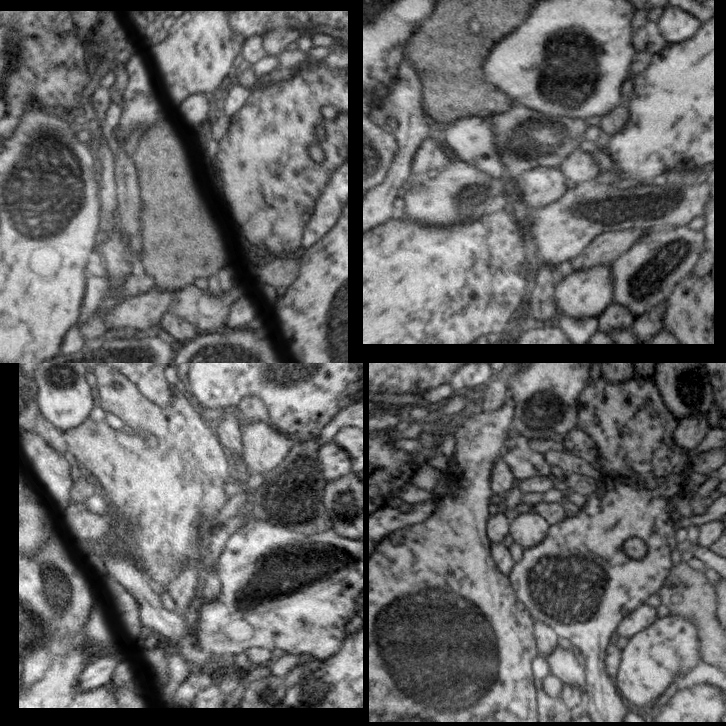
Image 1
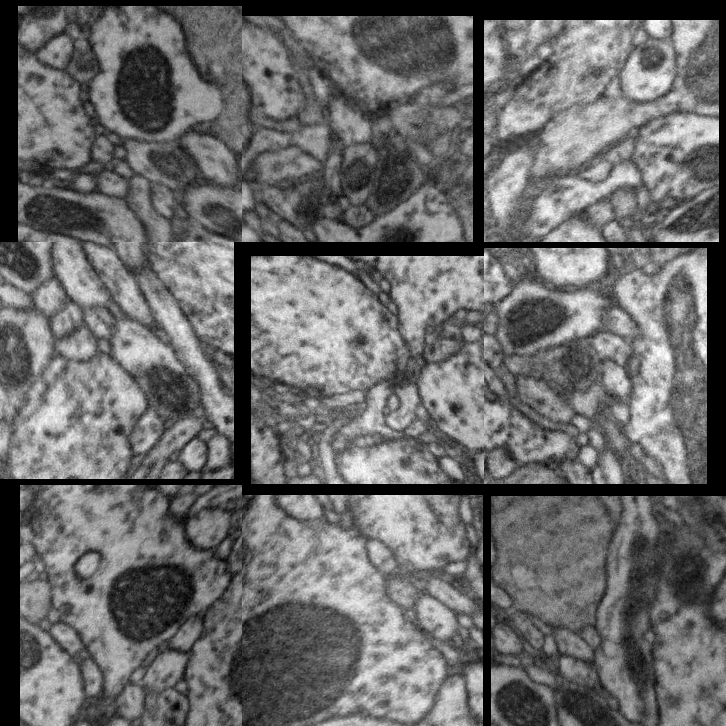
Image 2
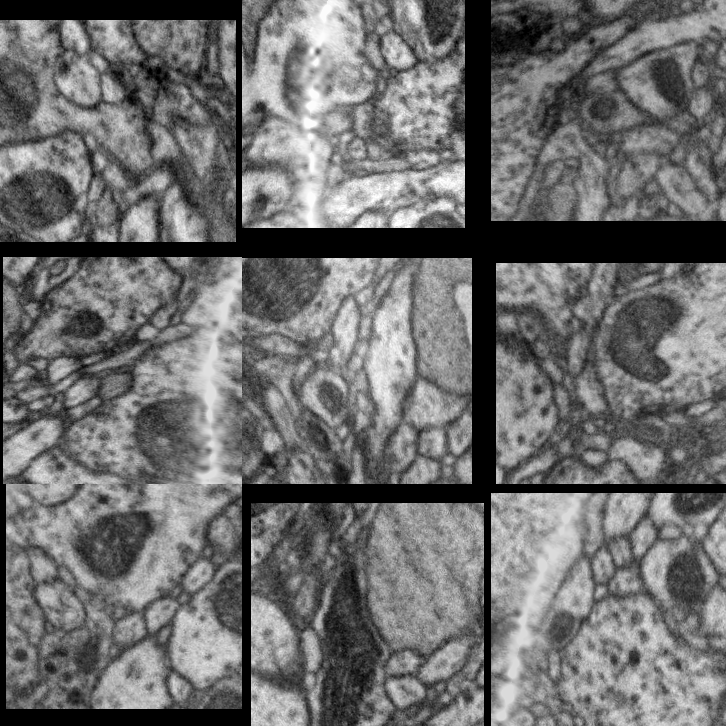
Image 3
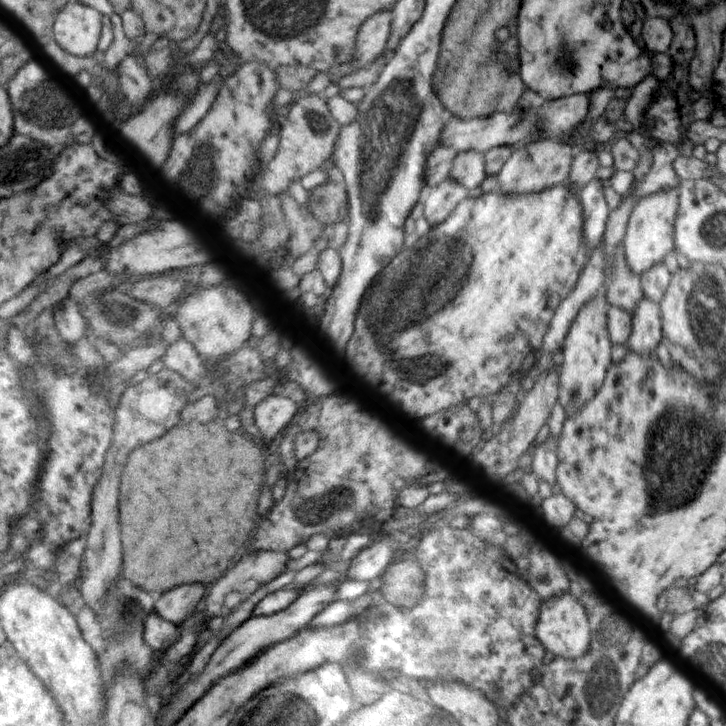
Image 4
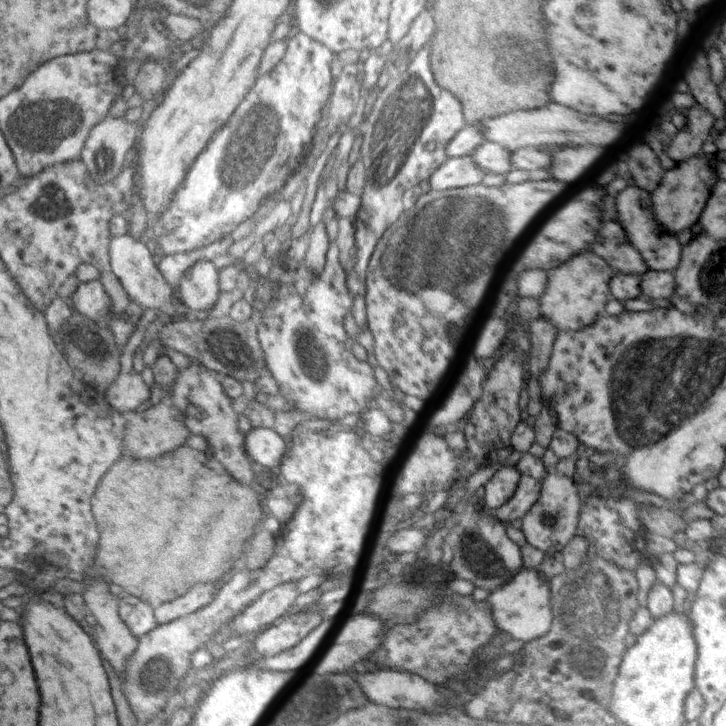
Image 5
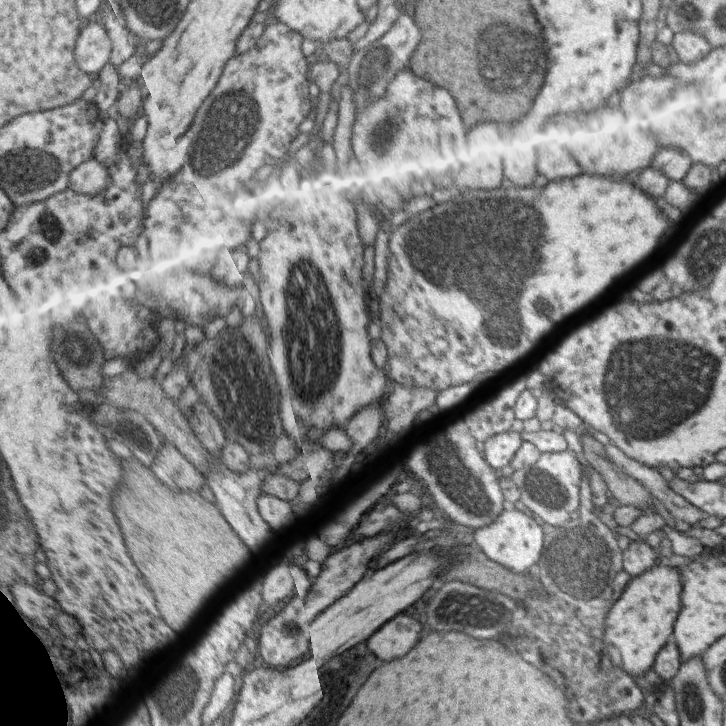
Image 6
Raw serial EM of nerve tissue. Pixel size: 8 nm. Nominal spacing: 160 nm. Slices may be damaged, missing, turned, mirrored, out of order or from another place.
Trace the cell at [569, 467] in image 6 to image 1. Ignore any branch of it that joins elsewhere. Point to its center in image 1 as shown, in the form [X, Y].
[527, 529]

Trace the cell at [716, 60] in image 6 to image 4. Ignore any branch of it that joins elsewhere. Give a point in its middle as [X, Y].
[569, 34]

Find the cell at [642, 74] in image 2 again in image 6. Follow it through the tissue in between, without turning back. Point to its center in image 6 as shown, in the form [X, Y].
[92, 52]

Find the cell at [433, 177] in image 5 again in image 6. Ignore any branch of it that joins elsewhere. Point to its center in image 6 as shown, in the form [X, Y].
[487, 169]

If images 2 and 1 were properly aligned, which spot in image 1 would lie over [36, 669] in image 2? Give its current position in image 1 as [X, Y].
[670, 643]

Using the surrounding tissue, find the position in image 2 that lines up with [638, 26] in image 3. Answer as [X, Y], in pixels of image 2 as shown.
[542, 281]

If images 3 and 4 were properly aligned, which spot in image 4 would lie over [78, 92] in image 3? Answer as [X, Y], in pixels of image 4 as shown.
[76, 46]

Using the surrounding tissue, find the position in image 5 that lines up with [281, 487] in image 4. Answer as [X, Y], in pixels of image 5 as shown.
[281, 524]

